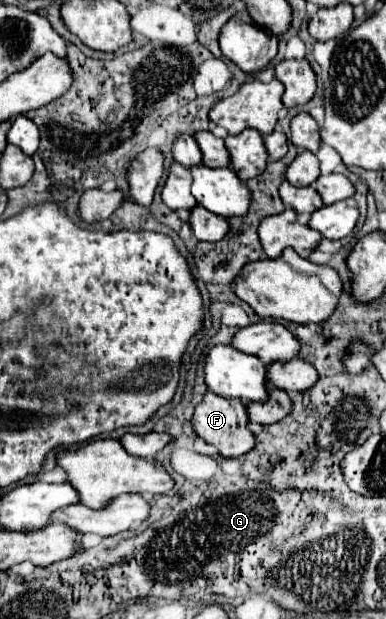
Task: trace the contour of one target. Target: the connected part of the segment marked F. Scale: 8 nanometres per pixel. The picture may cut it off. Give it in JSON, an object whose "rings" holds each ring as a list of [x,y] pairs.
{"rings":[[[206,392],[204,400],[200,404],[196,404],[196,408],[194,408],[192,424],[194,424],[196,434],[200,438],[204,438],[208,444],[216,446],[220,456],[226,456],[226,458],[242,456],[242,454],[250,452],[256,444],[254,434],[248,430],[248,412],[246,412],[246,404],[242,400],[230,400],[230,398],[222,398],[212,392]]]}

